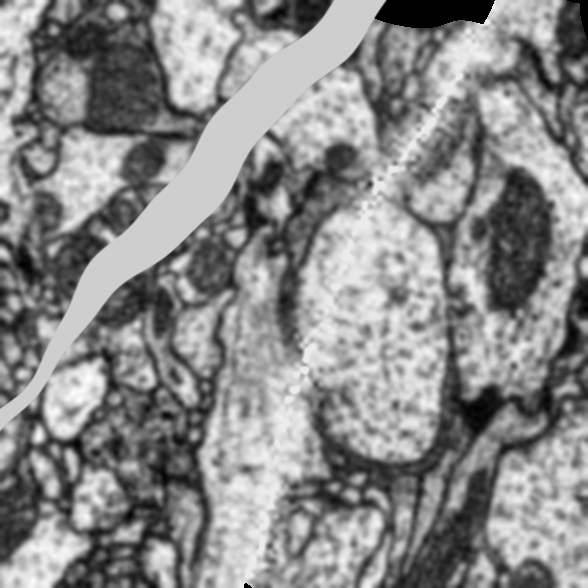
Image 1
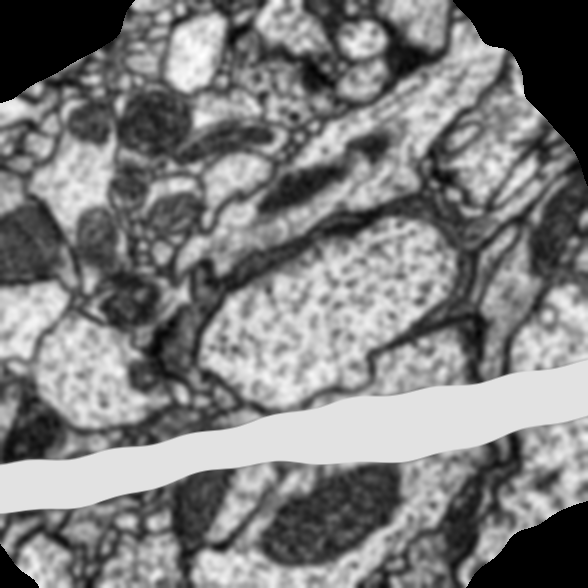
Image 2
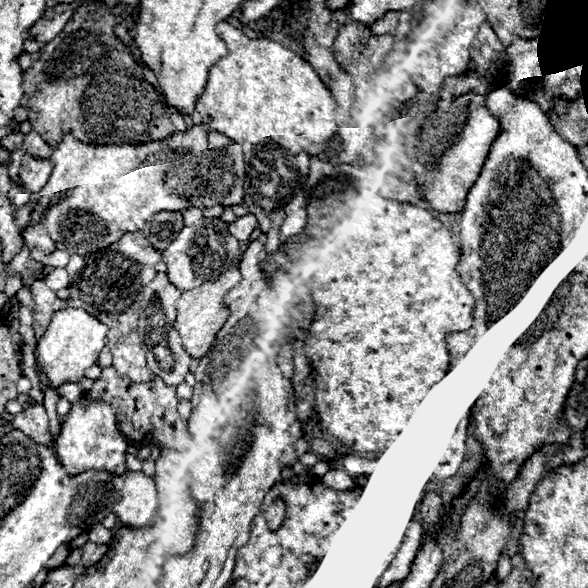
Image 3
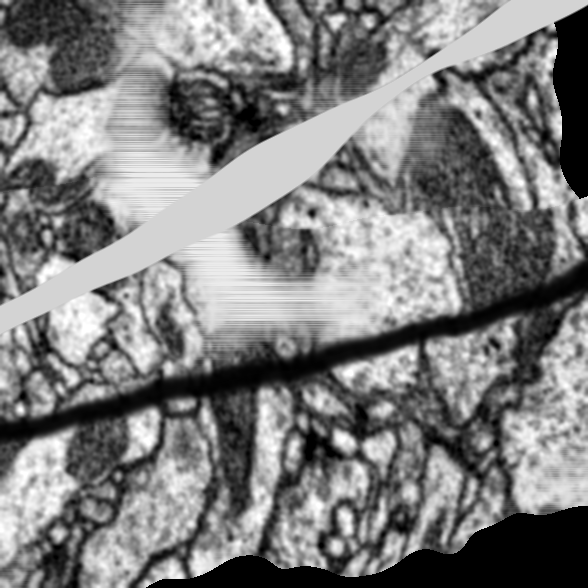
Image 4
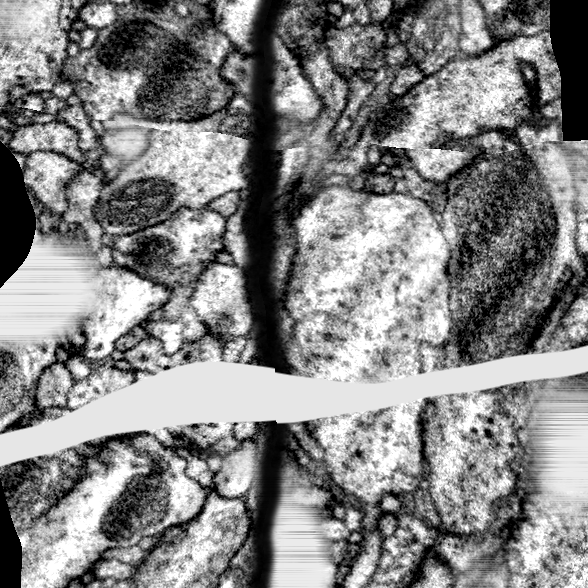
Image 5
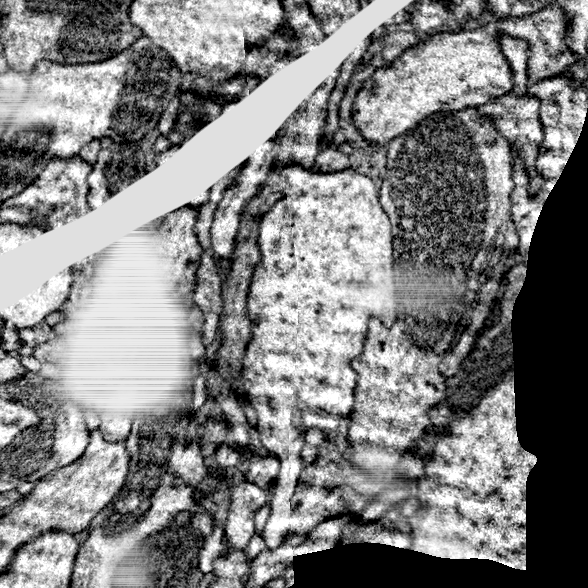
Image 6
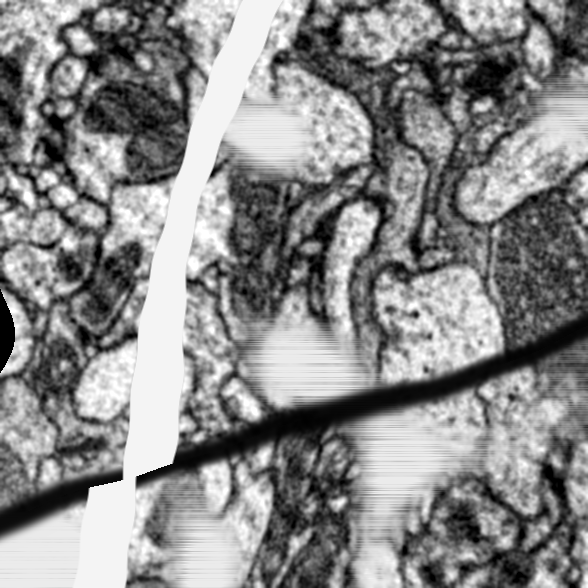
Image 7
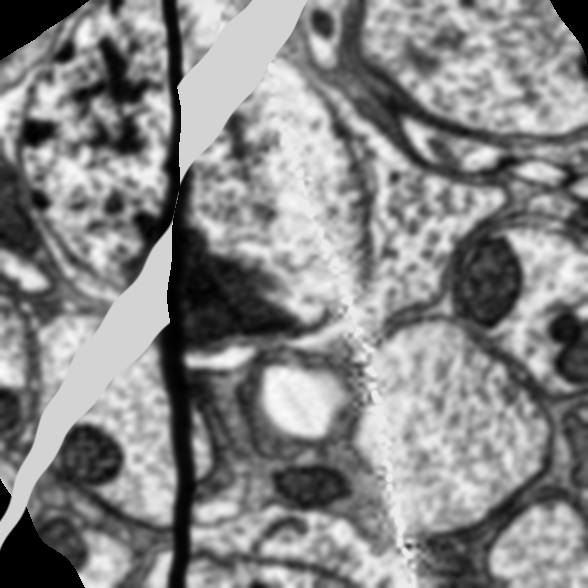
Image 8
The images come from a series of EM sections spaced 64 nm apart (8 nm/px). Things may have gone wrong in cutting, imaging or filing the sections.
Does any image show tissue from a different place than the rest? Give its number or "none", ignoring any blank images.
8

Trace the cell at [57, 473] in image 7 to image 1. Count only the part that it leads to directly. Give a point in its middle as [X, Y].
[44, 467]

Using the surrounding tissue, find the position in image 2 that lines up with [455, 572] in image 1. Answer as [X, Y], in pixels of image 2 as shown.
[573, 232]

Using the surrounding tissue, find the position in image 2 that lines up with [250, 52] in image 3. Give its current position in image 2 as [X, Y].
[42, 377]

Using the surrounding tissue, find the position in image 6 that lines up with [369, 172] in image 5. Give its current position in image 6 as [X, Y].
[318, 148]

